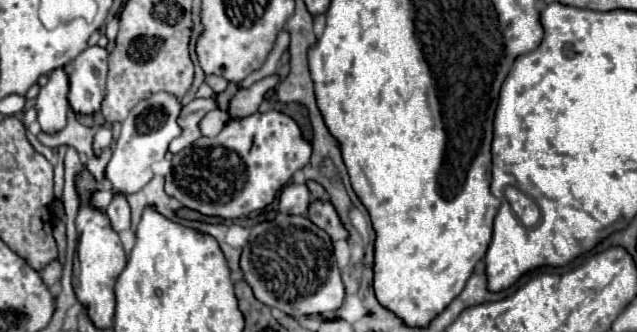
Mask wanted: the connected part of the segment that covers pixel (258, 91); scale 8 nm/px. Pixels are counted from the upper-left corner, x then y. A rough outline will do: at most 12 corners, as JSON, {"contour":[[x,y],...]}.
{"contour":[[276,75],[240,89],[228,107],[232,119],[256,113]]}

